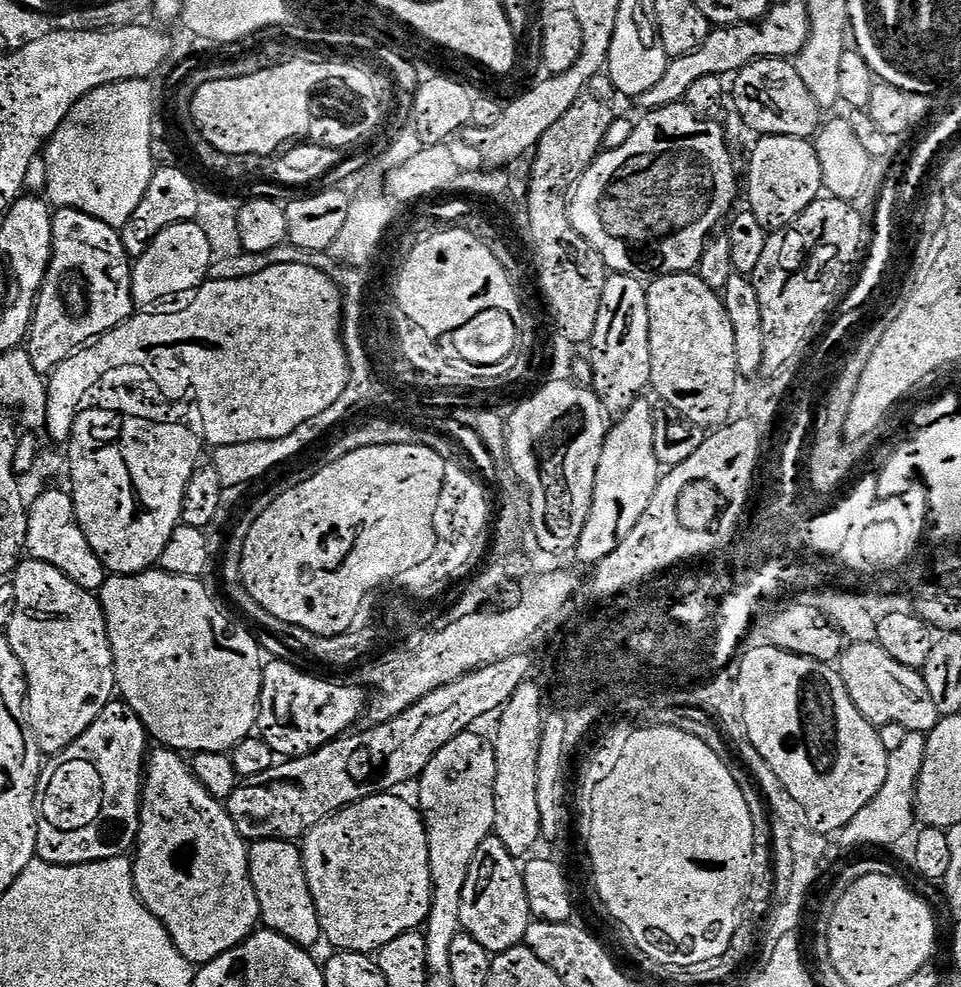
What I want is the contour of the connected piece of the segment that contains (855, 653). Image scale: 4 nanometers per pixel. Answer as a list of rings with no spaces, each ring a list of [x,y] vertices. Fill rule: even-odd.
[[[849,643],[839,653],[838,674],[850,698],[854,698],[854,706],[872,724],[897,724],[906,726],[908,732],[927,734],[940,721],[940,711],[934,706],[934,698],[930,698],[930,690],[926,690],[923,675],[910,666],[902,666],[902,662],[894,662],[879,643]]]

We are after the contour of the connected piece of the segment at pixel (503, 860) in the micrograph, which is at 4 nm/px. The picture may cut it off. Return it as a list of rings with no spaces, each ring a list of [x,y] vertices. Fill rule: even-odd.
[[[495,834],[486,837],[482,846],[478,846],[468,871],[468,889],[460,911],[461,929],[495,954],[523,945],[524,935],[533,920],[524,874],[517,857],[511,856]]]

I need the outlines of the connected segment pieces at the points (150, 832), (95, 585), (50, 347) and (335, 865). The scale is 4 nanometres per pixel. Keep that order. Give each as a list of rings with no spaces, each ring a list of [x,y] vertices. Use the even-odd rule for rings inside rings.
[[[157,747],[146,761],[132,881],[136,883],[140,901],[166,926],[176,949],[193,966],[207,966],[211,960],[234,950],[261,923],[258,898],[248,869],[248,850],[249,845],[238,834],[227,807],[198,782],[189,761],[171,748]]]
[[[52,486],[41,491],[36,501],[28,504],[28,543],[26,552],[33,560],[41,560],[66,574],[82,590],[93,594],[104,587],[106,569],[104,563],[94,554],[93,541],[82,534],[82,526],[76,517],[74,502],[67,491],[59,492],[59,487]]]
[[[76,208],[55,209],[52,218],[52,260],[47,268],[39,298],[36,300],[35,314],[26,341],[26,351],[30,354],[34,370],[38,370],[40,375],[51,375],[53,369],[65,365],[73,356],[83,351],[82,348],[86,344],[99,341],[104,335],[122,326],[119,320],[116,320],[116,316],[112,316],[112,320],[104,320],[104,316],[108,316],[108,304],[90,306],[88,310],[90,315],[76,320],[67,304],[63,292],[64,285],[62,286],[62,277],[75,273],[77,261],[84,260],[84,252],[76,248],[76,244],[80,244],[80,240],[76,240],[76,232],[80,232],[80,236],[112,236],[116,231],[117,229],[111,228],[106,222]]]
[[[400,794],[371,796],[327,816],[303,837],[304,873],[318,910],[323,939],[329,940],[333,949],[375,954],[386,942],[417,931],[427,921],[432,910],[428,831],[424,828],[423,815],[413,805],[412,808]]]

